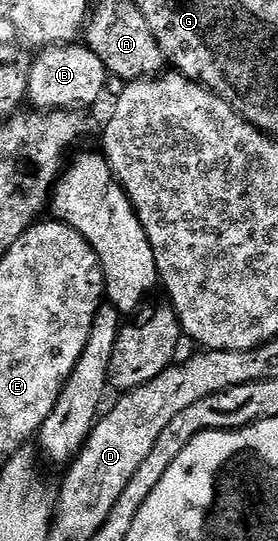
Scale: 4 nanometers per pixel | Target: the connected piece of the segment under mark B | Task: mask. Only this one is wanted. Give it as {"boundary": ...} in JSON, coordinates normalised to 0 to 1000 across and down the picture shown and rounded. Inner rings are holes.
{"boundary":[[[216,83],[176,87],[137,96],[140,102],[112,116],[112,126],[94,126],[97,174],[94,189],[115,200],[147,205],[219,205],[230,201],[299,201],[309,190],[327,190],[371,168],[371,159],[392,152],[378,120],[363,120],[363,105],[335,98],[309,83]]]}

